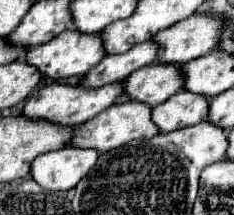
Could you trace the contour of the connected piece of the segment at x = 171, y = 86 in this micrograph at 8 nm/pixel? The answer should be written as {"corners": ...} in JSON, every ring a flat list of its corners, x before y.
{"corners":[[171,64,143,66,125,78,123,92,129,100,143,102,153,108,181,90,183,76,179,72,181,70]]}

